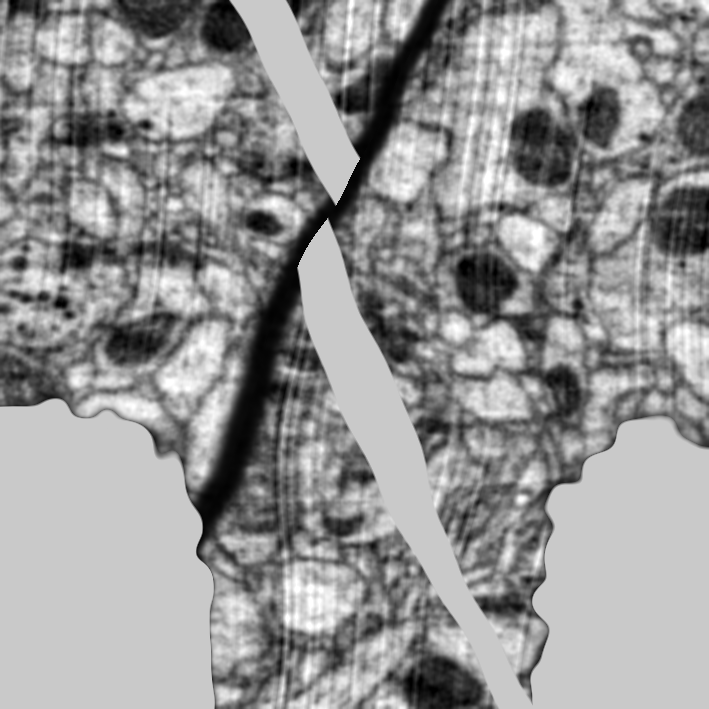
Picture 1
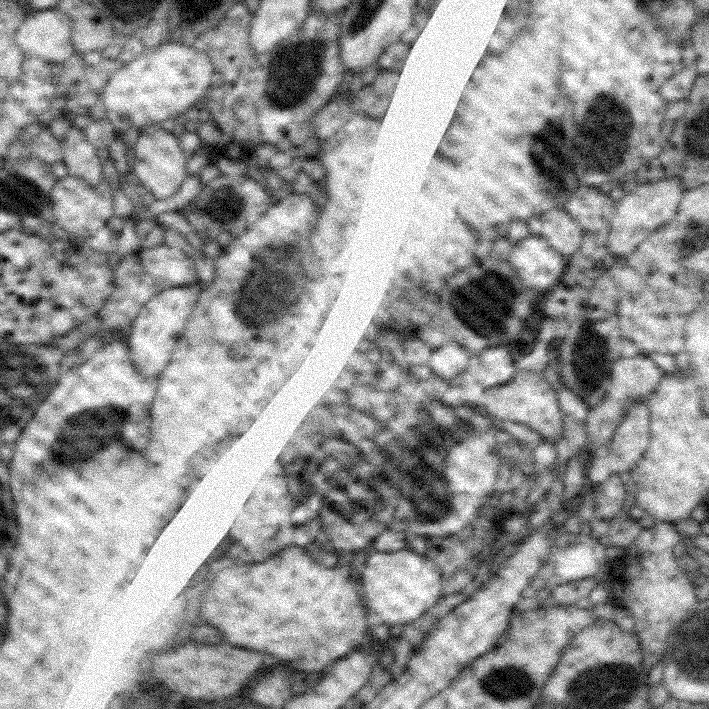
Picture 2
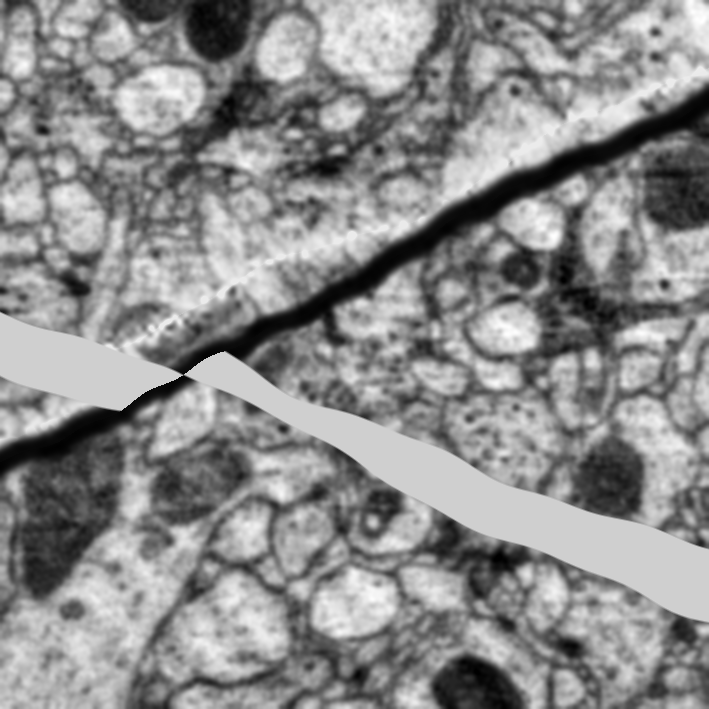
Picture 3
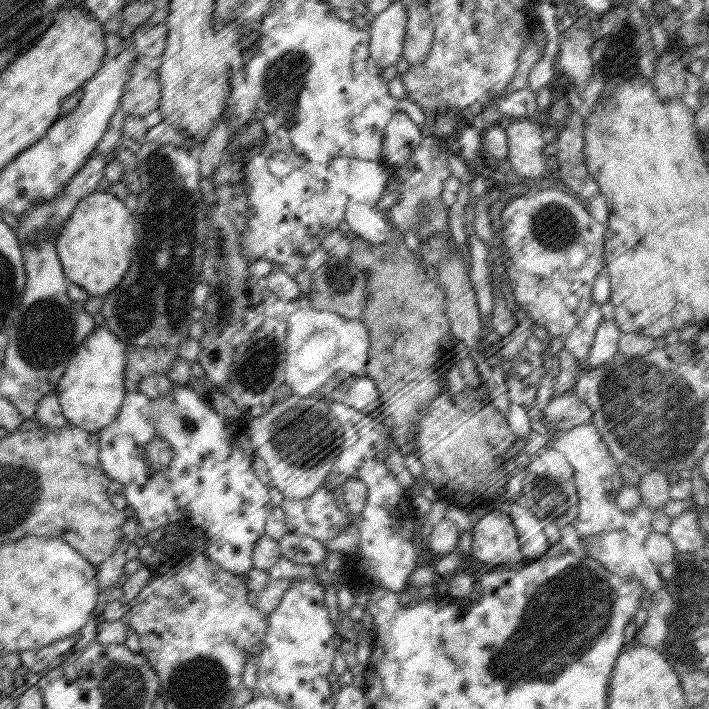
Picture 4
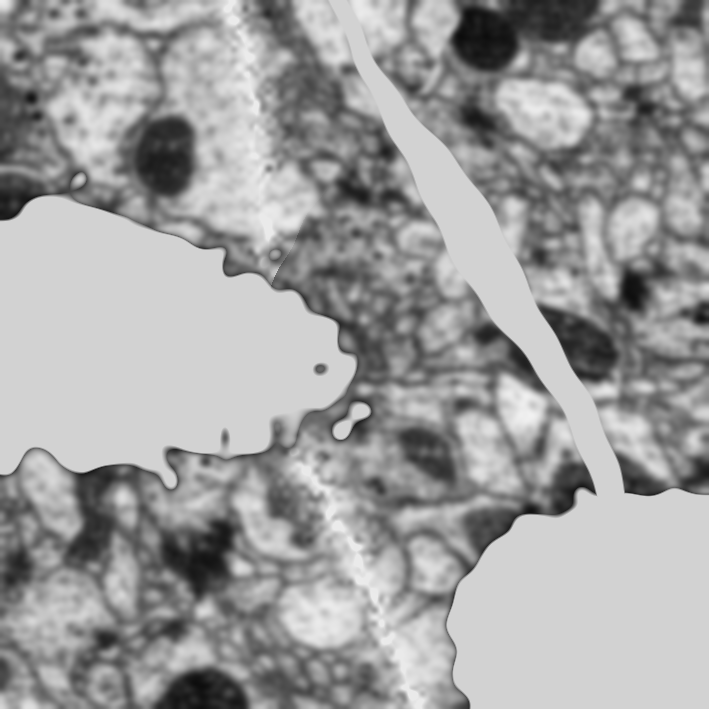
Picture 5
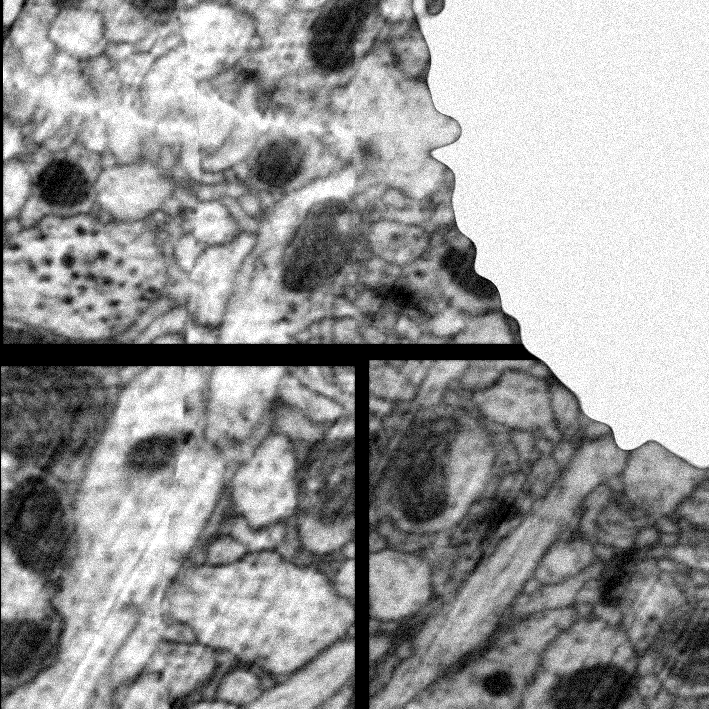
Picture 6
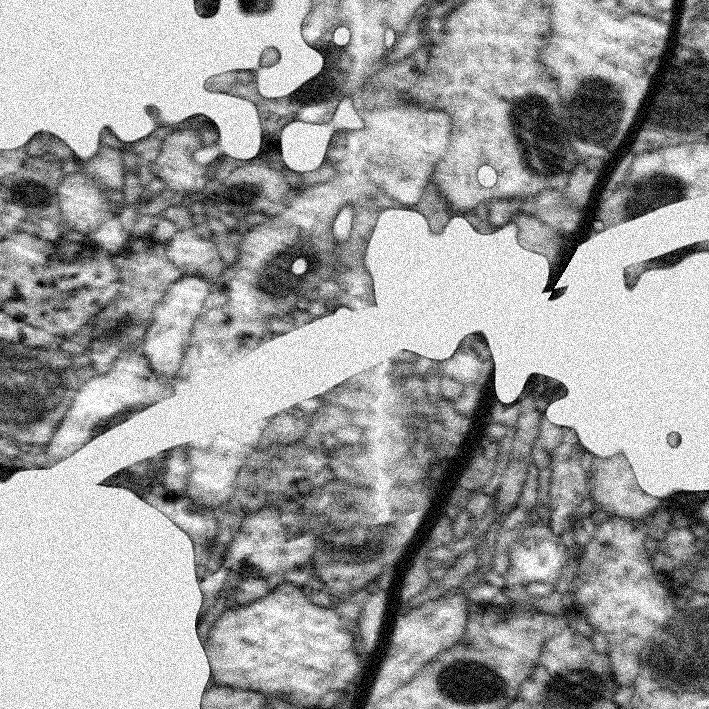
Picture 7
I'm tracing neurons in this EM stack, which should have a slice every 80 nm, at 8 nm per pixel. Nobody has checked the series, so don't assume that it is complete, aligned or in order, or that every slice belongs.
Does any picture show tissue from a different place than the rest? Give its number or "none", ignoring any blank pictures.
4

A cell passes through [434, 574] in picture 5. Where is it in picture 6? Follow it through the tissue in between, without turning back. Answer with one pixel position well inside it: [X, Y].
[266, 491]

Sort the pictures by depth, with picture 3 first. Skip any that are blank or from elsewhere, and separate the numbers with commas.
3, 5, 1, 7, 2, 6

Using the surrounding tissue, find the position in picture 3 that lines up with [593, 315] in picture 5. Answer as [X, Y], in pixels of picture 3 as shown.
[126, 303]

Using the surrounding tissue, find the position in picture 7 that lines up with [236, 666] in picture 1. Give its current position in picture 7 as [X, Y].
[319, 693]

